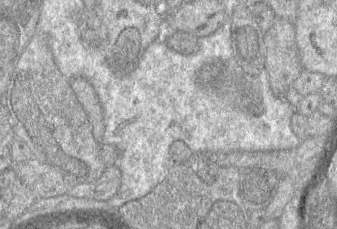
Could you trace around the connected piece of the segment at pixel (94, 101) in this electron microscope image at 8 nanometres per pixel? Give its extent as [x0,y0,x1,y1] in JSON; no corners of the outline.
[68,76,105,142]

